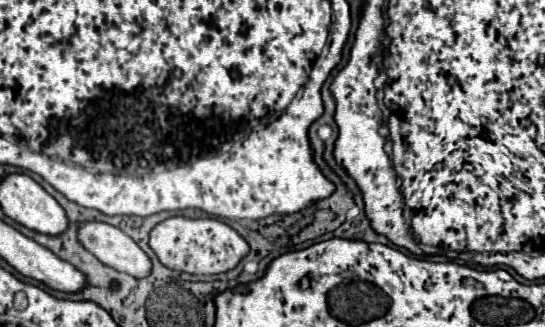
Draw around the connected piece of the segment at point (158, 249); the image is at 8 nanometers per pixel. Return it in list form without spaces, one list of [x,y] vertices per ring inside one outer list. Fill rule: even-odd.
[[[171,216],[159,222],[149,234],[149,246],[163,266],[189,274],[227,272],[235,268],[237,262],[249,252],[249,244],[225,222],[215,218],[185,218],[185,216]]]

